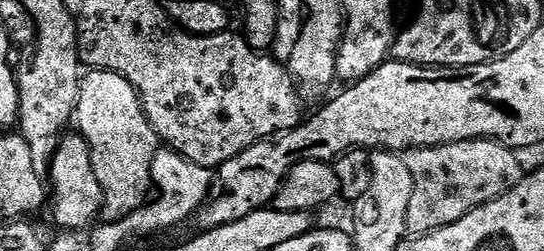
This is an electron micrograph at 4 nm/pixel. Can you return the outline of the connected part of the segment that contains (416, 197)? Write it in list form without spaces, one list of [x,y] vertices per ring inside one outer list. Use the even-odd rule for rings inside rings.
[[[456,141],[450,145],[430,145],[427,149],[411,149],[404,154],[407,171],[411,171],[411,203],[407,207],[406,230],[410,234],[433,233],[447,227],[473,209],[486,205],[516,187],[523,176],[523,168],[517,162],[518,154],[497,141]]]

